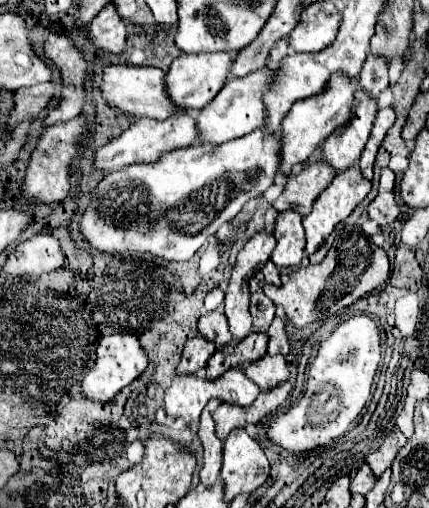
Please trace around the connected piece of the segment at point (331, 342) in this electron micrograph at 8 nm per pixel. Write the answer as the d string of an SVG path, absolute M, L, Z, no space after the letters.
M355 315L341 323L329 339L321 341L319 353L309 367L307 391L301 401L287 413L269 421L269 439L287 451L303 453L341 437L367 405L379 363L381 333L375 321L367 315Z

